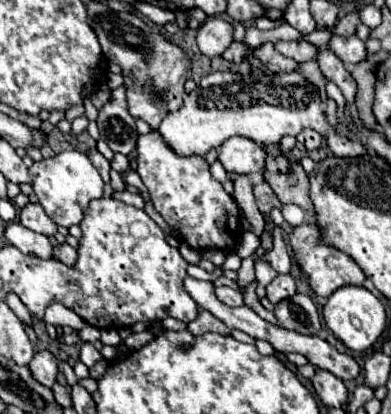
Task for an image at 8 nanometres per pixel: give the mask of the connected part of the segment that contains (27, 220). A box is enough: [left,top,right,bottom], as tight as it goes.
[19,201,57,237]

